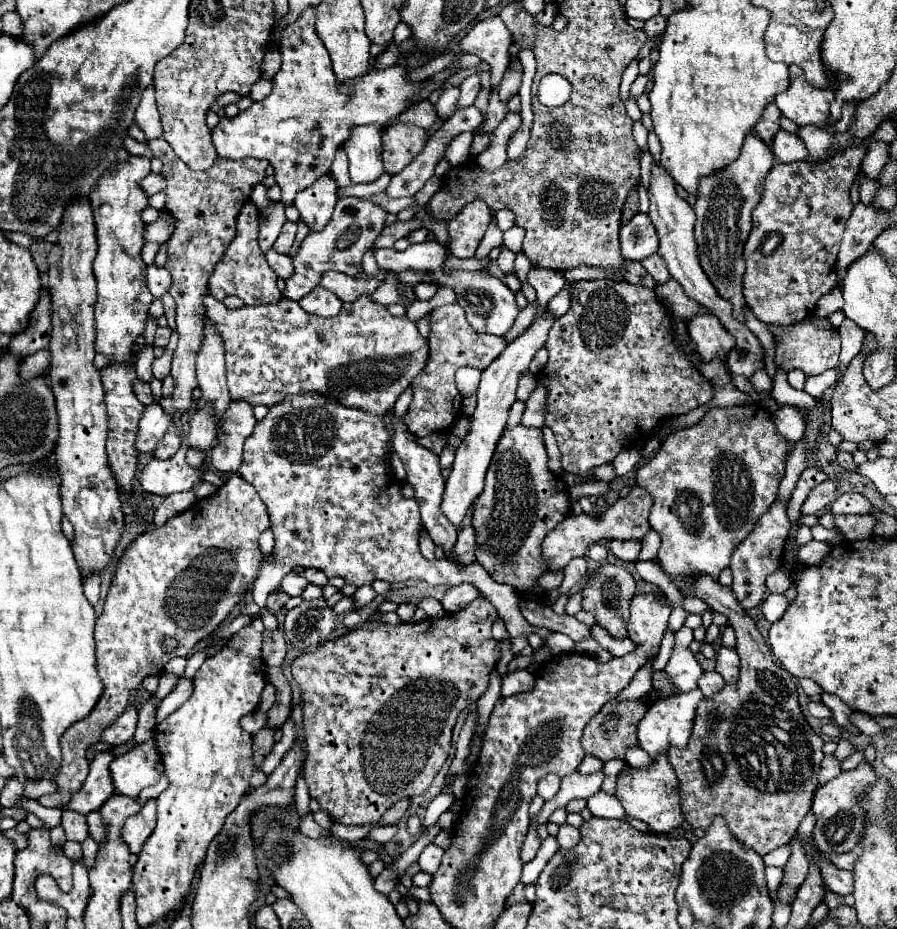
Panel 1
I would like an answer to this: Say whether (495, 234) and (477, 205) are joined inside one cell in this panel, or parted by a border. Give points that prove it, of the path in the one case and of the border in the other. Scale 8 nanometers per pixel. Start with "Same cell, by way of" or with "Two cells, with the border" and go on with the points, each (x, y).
Two cells, with the border (474, 258), (474, 254), (476, 254), (476, 250), (493, 217)

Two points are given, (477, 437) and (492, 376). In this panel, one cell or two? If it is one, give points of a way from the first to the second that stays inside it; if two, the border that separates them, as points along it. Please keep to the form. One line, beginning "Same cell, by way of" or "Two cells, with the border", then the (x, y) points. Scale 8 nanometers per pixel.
Same cell, by way of (494, 407)

